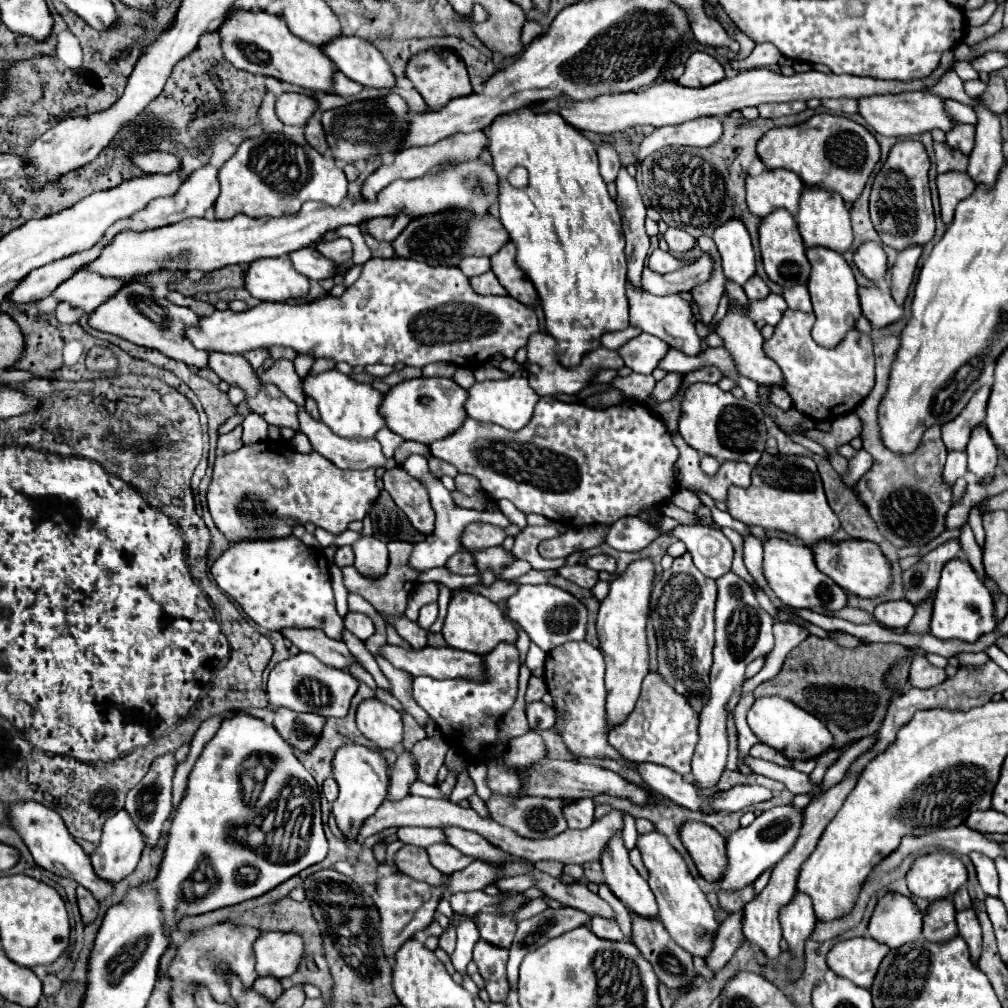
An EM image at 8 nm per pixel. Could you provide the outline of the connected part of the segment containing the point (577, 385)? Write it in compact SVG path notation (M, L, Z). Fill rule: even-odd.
M532 334L530 340L528 340L528 358L526 358L526 372L528 372L528 380L530 380L530 386L540 394L540 396L556 396L556 394L578 394L584 386L588 386L594 376L604 370L604 368L614 368L614 370L620 370L624 366L624 360L614 352L614 350L608 350L608 348L596 348L588 354L584 354L582 362L576 366L576 368L566 368L558 362L556 358L556 340L548 334Z

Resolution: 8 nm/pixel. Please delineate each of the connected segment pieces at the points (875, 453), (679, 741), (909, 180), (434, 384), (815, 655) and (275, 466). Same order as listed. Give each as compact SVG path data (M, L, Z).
M878 338L874 340L874 356L876 356L876 384L872 392L856 406L856 414L862 420L862 442L864 450L872 454L874 464L870 472L866 472L854 486L858 496L866 502L870 516L876 520L882 536L890 540L896 548L902 546L914 546L914 544L928 544L944 530L944 516L950 508L950 488L944 488L940 484L942 468L946 462L948 450L944 448L940 426L928 428L922 436L922 442L918 448L910 454L896 454L890 452L882 438L880 438L880 426L878 426L878 408L880 402L886 396L888 390L888 378L890 368L896 360L896 352L900 348L900 338Z
M648 672L642 682L640 698L628 718L616 724L610 732L612 746L628 760L648 760L656 764L666 764L674 772L686 776L690 774L692 754L698 742L698 712L690 706L690 702L678 694L658 672Z
M914 140L896 142L884 168L874 178L870 194L870 216L882 244L904 250L910 246L924 246L934 238L934 210L928 188L930 158L926 148Z
M412 378L392 386L384 394L384 404L380 412L384 412L388 428L404 436L404 440L432 444L454 434L464 424L464 420L468 418L464 410L466 400L468 392L450 378Z
M808 636L788 656L782 674L762 682L754 690L754 698L780 696L820 718L836 736L836 748L874 734L884 720L886 708L894 692L882 684L890 664L910 652L902 644L862 644L856 650L844 650L828 638Z
M262 440L258 444L242 446L240 450L218 456L214 464L214 476L208 488L208 510L220 532L232 542L240 538L272 538L292 534L292 524L314 522L330 534L342 534L352 520L362 520L372 500L378 498L374 470L340 470L328 458L318 452L300 454L282 442Z

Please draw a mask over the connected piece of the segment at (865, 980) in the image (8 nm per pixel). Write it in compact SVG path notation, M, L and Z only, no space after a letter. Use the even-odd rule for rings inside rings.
M848 938L838 942L828 952L828 966L838 976L848 978L856 986L870 988L876 976L876 970L884 956L888 954L888 946L880 944L872 938Z

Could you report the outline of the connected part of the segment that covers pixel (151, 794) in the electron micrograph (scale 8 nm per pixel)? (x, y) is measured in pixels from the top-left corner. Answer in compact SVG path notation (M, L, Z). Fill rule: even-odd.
M166 752L164 756L156 756L146 776L128 792L126 796L126 810L132 812L136 826L144 832L146 844L154 846L162 834L162 826L172 812L172 780L176 774L176 758L174 752Z

